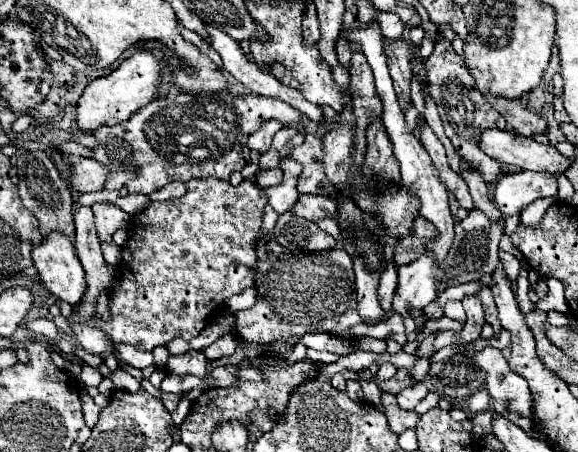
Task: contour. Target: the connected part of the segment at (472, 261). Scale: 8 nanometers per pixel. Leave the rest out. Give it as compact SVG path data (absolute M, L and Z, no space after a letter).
M473 209L467 219L455 225L455 239L443 263L437 265L433 255L425 253L417 261L399 267L399 285L393 295L393 311L405 319L407 315L411 315L409 309L423 309L435 299L437 285L453 287L453 285L461 285L469 281L479 281L483 275L493 273L499 261L497 249L499 249L499 239L503 235L501 231L503 231L501 225L497 225L495 221L489 221L479 209Z

